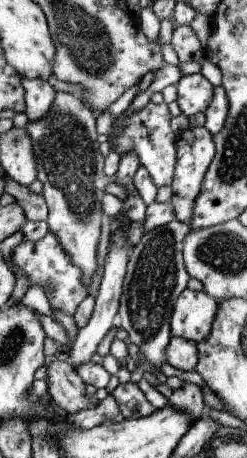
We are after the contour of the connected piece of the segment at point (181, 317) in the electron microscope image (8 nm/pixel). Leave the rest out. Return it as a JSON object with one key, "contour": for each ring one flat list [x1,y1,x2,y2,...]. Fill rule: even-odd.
{"contour":[[184,289,175,300,171,314,171,336,198,344,207,338,215,321,218,300,205,291]]}

